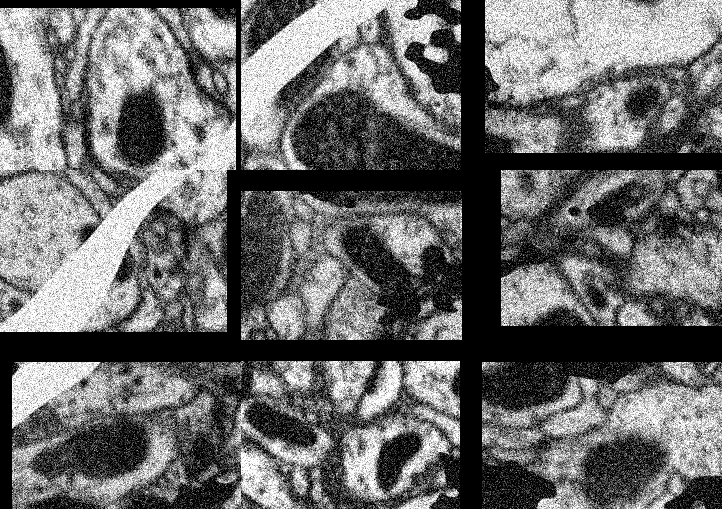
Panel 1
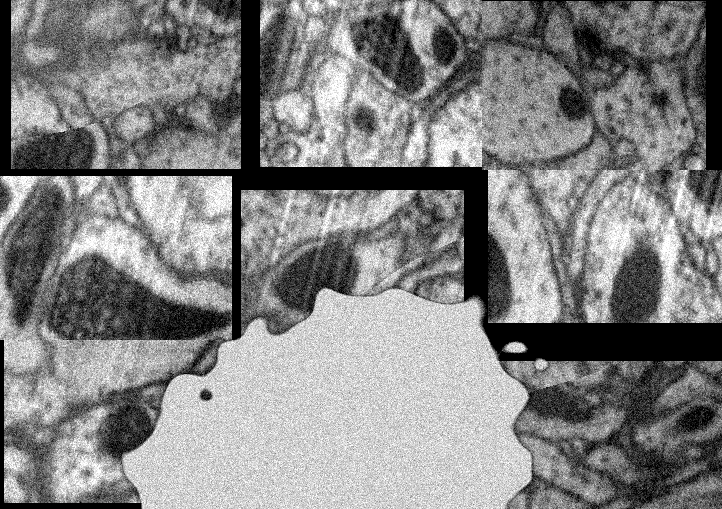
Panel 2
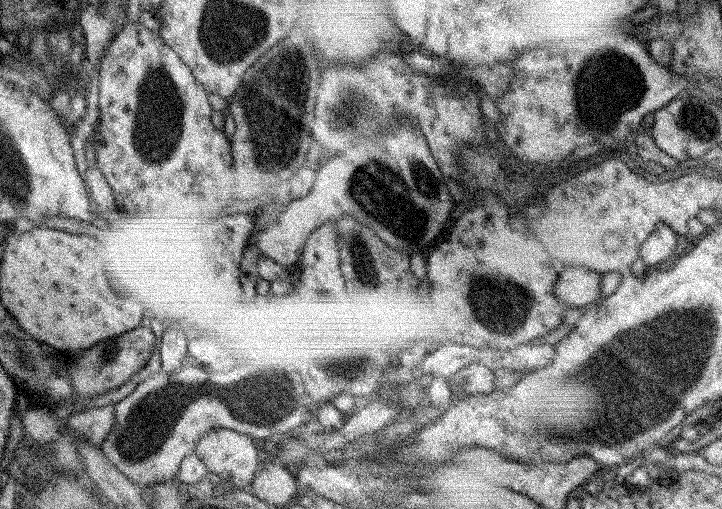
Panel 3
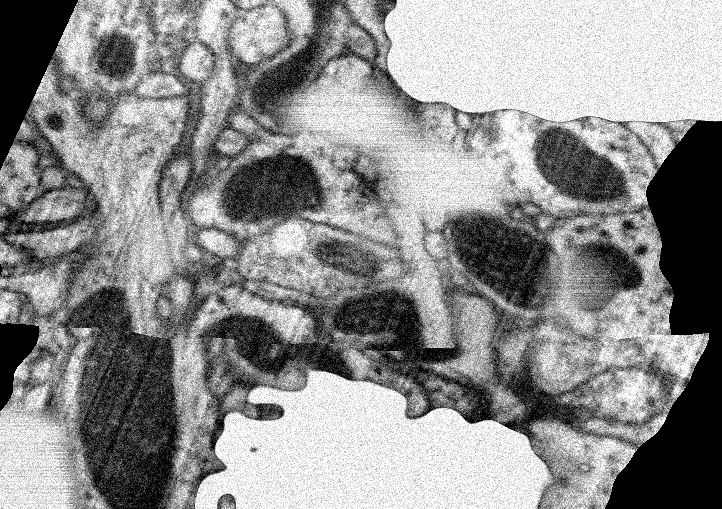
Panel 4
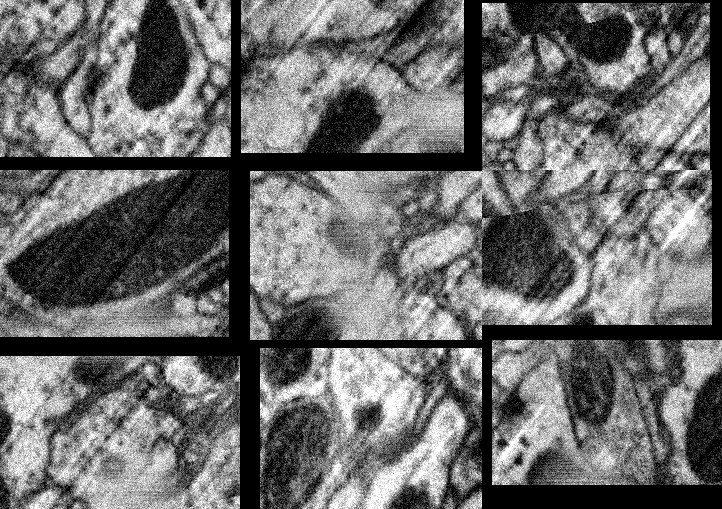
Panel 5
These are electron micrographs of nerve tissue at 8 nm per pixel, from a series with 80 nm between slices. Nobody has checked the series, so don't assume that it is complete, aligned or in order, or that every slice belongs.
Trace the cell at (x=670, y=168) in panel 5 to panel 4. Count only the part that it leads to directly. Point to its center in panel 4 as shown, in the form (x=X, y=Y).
(x=61, y=205)

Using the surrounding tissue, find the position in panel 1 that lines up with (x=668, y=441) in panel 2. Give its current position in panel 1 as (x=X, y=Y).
(x=386, y=466)

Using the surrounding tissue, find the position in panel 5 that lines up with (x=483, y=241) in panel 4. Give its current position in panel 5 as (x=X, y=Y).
(x=289, y=482)

